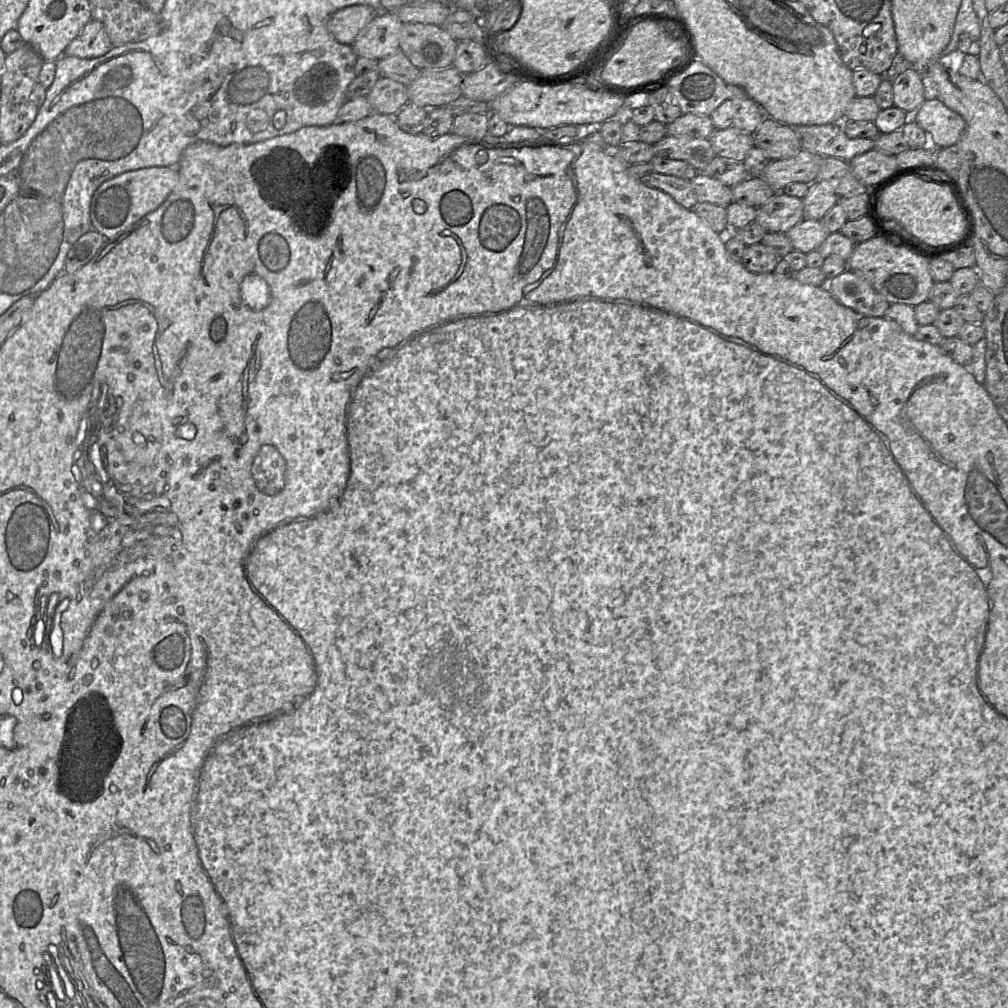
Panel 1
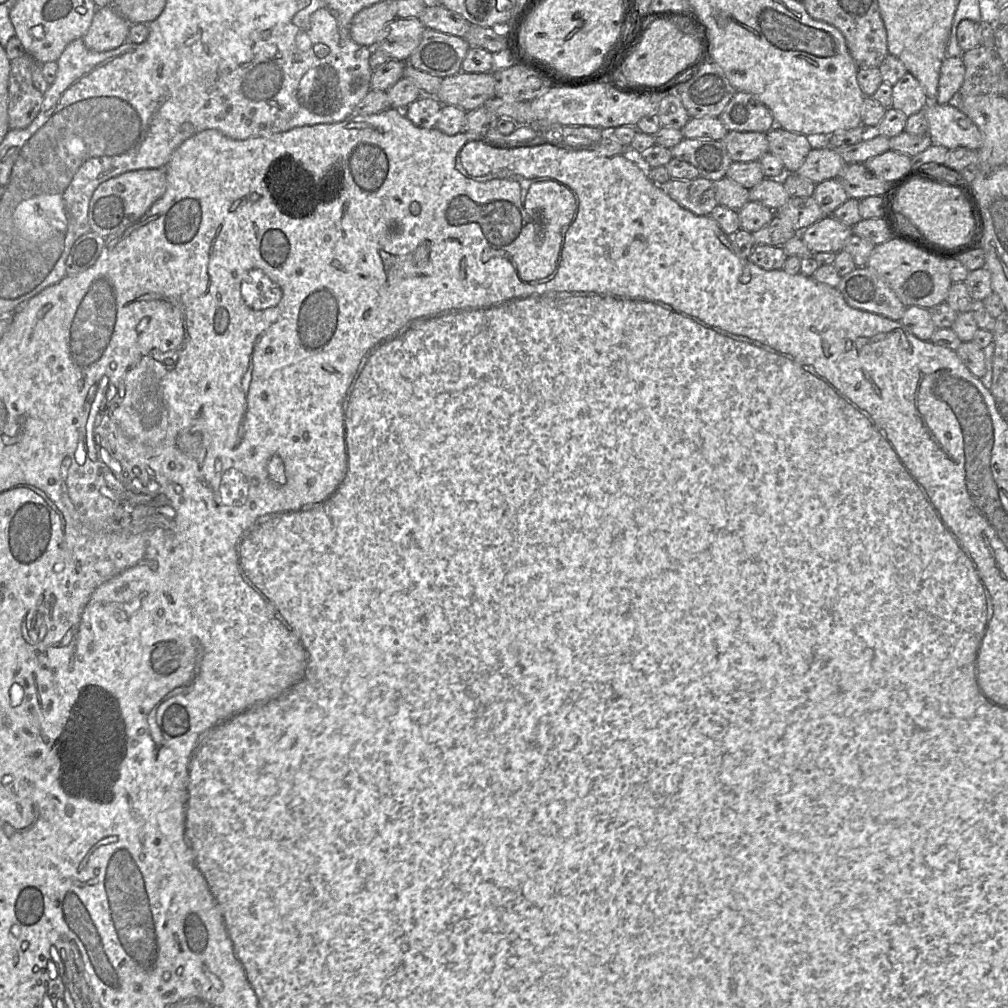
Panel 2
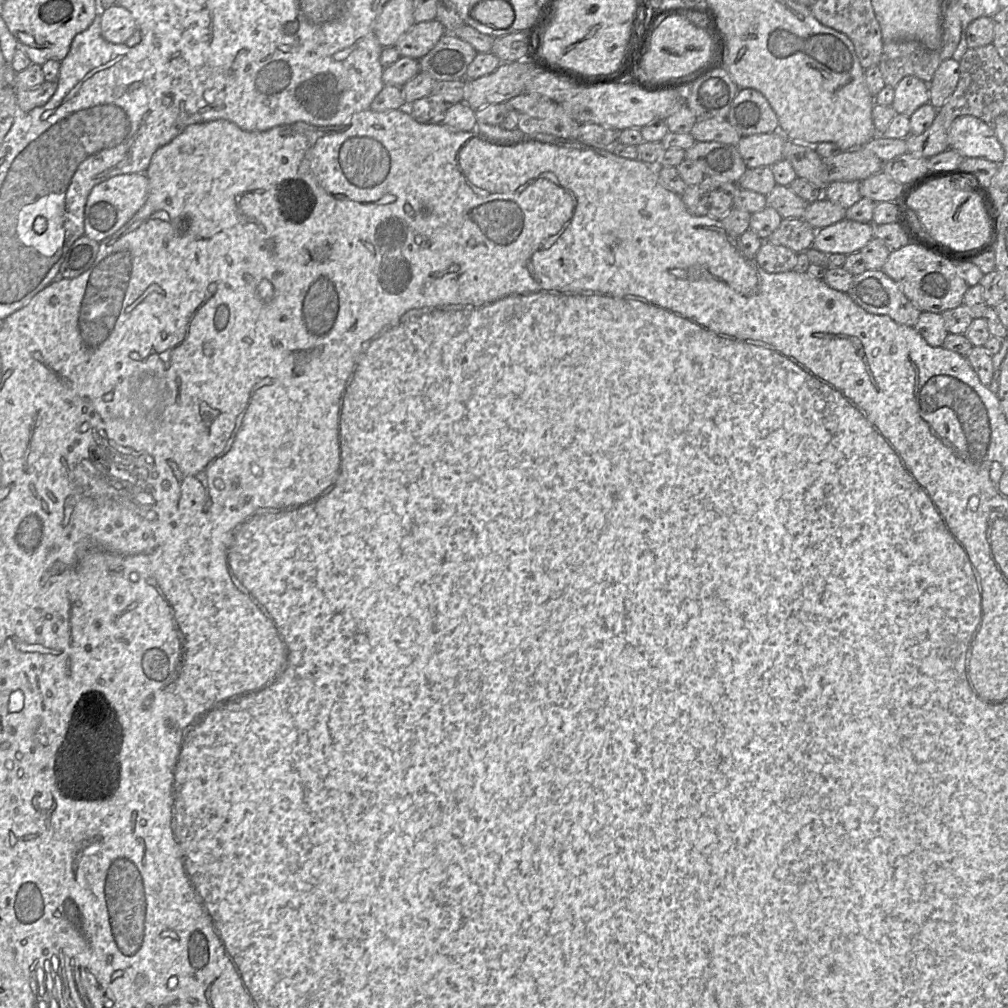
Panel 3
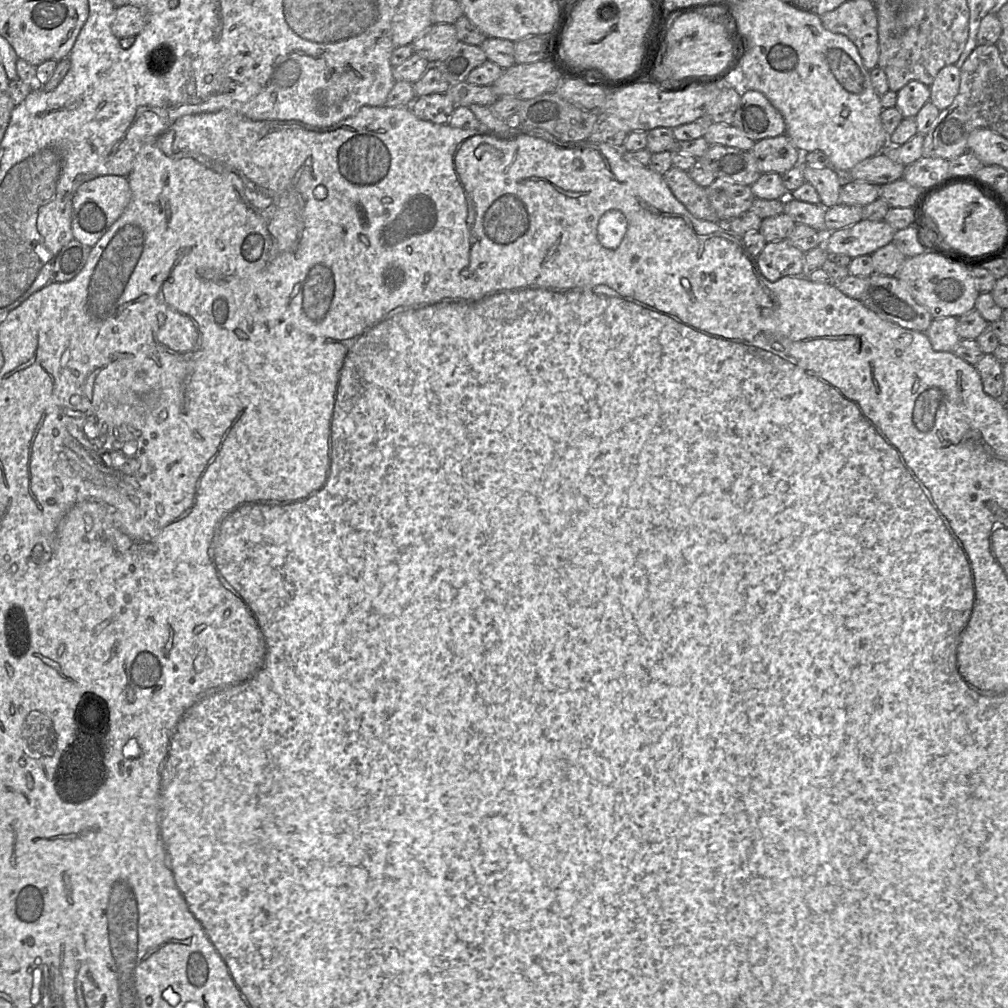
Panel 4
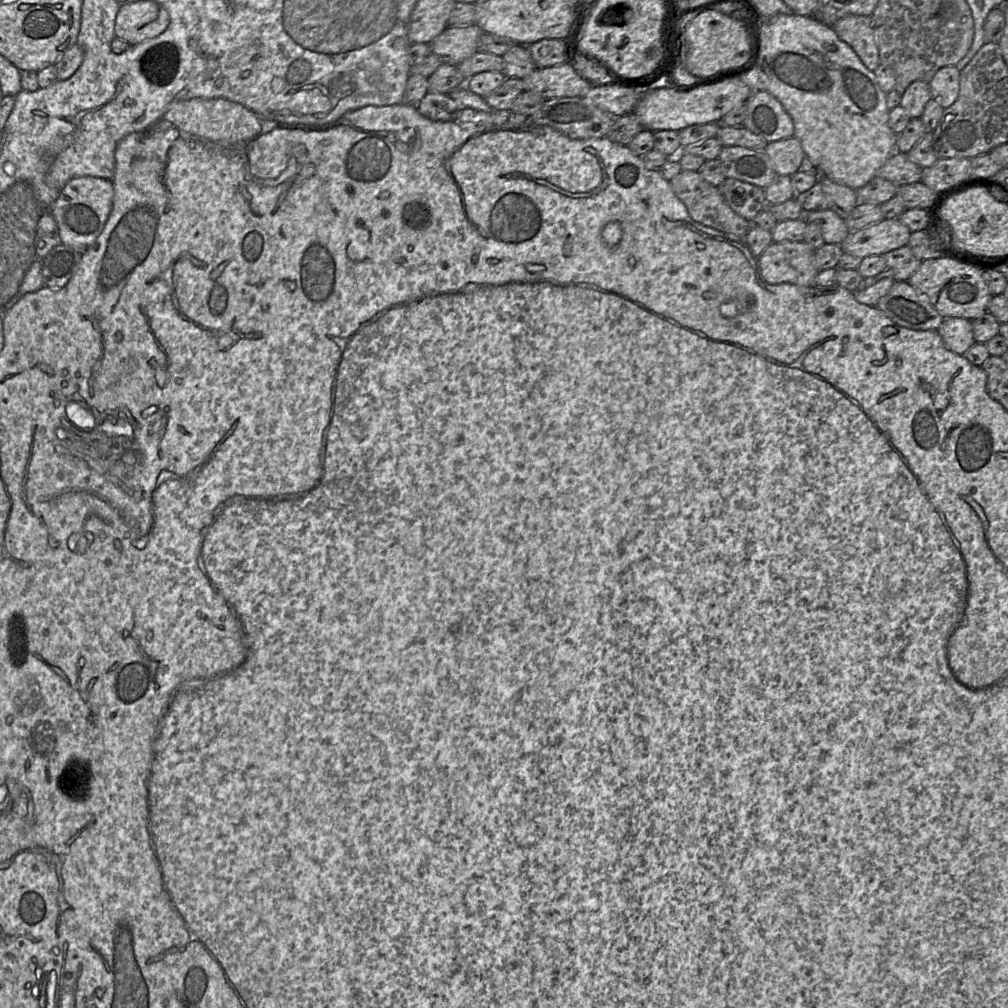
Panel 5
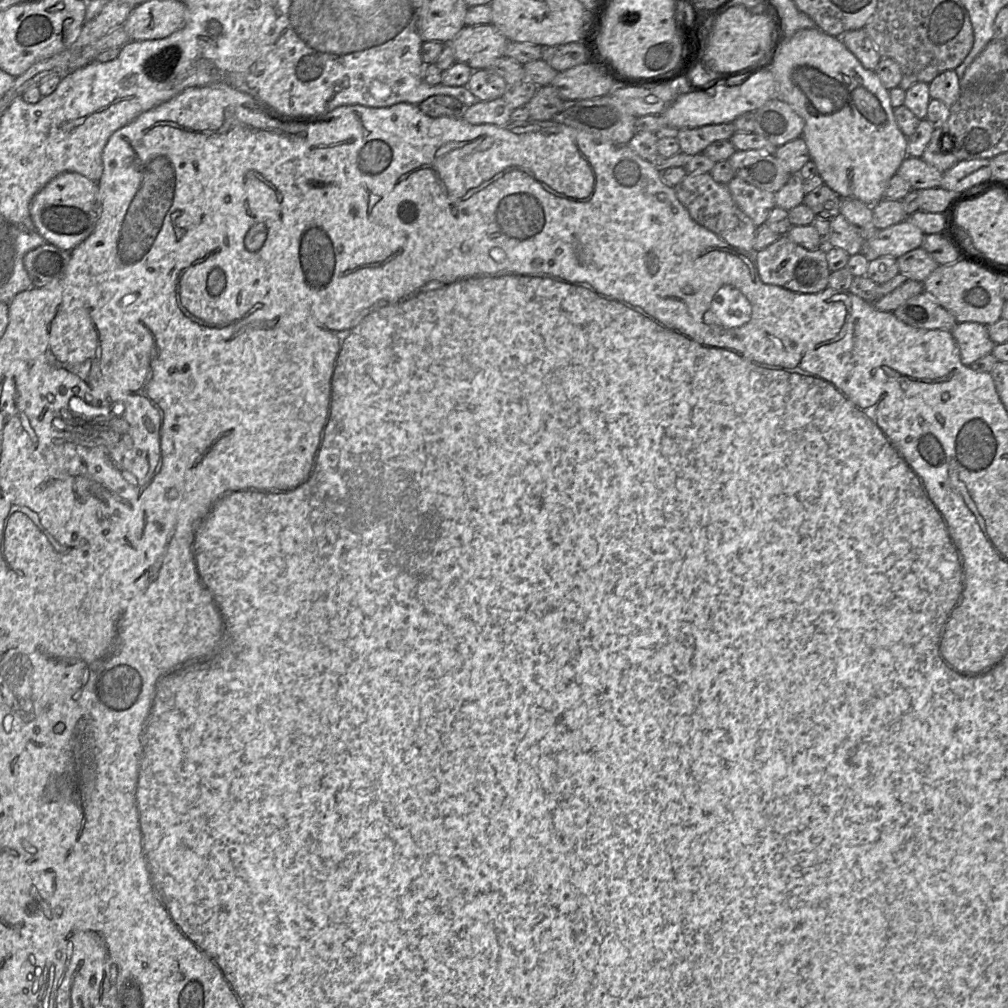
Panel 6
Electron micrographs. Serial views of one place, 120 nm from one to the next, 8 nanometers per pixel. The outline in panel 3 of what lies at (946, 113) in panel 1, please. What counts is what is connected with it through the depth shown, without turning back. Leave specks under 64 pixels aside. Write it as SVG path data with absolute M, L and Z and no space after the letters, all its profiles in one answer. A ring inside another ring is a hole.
M971 115L959 116L953 121L948 143L949 148L963 157L985 158L996 163L1001 163L1005 157L992 126Z

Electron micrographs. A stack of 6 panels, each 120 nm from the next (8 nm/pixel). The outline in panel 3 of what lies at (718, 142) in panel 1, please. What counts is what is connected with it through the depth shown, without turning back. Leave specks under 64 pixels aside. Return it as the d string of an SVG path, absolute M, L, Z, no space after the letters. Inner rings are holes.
M780 132L742 136L736 148L747 168L772 166L783 159L787 138Z

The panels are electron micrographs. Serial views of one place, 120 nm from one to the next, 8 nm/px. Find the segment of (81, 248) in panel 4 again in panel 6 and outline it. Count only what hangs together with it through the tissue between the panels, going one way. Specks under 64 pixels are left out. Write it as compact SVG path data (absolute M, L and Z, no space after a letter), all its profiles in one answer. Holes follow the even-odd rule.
M46 242L27 252L23 264L33 287L43 287L65 275L70 258L71 251Z

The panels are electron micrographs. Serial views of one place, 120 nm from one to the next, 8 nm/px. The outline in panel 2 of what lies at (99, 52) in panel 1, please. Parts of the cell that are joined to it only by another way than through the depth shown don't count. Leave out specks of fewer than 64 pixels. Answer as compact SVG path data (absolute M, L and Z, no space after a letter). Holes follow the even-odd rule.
M112 7L97 8L83 41L87 49L106 52L128 41L129 22Z

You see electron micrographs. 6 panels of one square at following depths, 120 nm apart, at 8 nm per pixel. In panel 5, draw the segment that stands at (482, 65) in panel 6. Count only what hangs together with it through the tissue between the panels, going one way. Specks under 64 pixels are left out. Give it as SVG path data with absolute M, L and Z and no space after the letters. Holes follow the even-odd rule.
M477 24L448 26L430 42L432 53L443 63L456 66L479 50L482 33Z

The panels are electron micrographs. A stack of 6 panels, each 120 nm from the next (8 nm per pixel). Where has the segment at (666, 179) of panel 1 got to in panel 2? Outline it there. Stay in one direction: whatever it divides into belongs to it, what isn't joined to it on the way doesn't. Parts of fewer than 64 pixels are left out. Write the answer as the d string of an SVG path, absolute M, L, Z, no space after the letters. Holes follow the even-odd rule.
M697 177L691 180L670 179L659 186L682 207L696 215L705 216L718 205L713 182Z

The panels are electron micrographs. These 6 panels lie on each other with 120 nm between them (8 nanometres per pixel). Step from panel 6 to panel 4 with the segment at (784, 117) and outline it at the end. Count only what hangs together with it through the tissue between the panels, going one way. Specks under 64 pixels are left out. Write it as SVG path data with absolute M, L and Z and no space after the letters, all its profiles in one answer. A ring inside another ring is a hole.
M743 90L733 124L750 139L759 141L786 133L782 114L767 97L756 90Z

